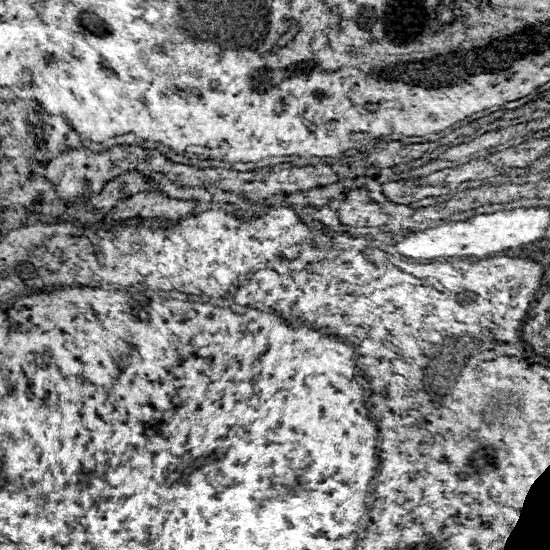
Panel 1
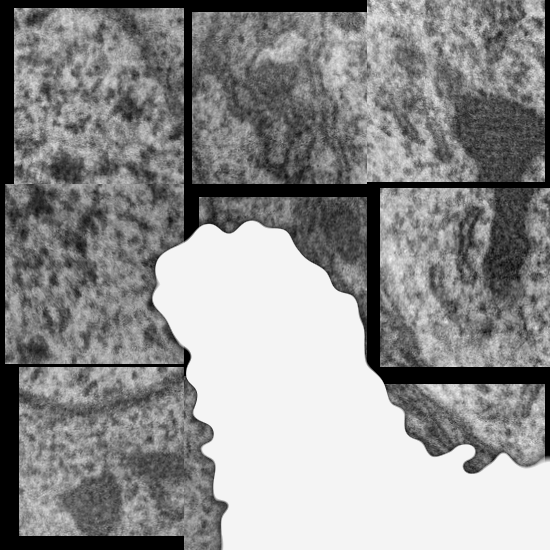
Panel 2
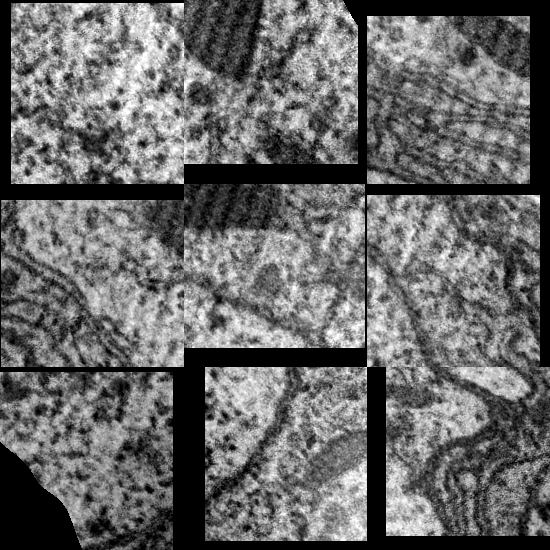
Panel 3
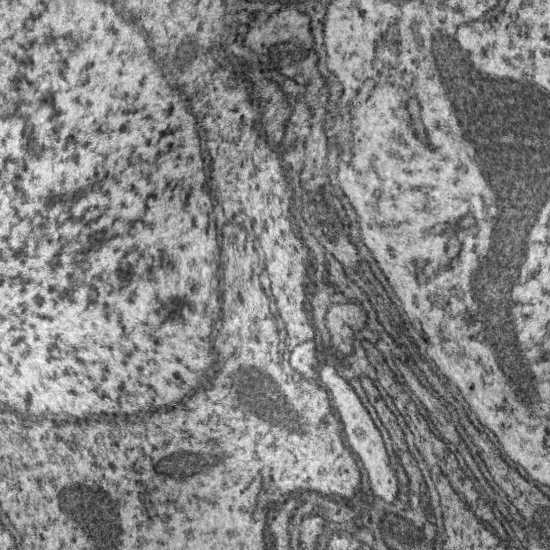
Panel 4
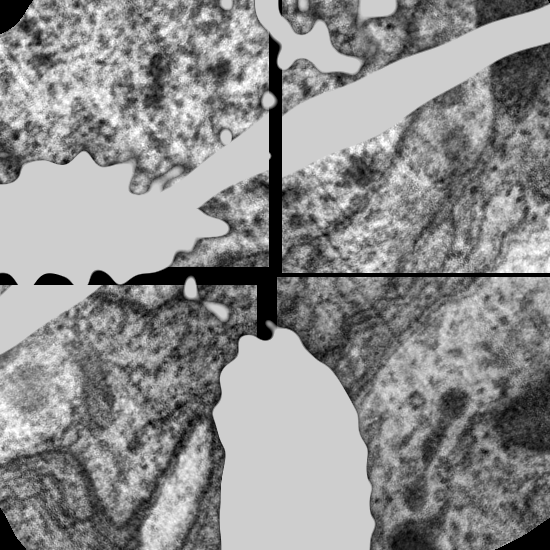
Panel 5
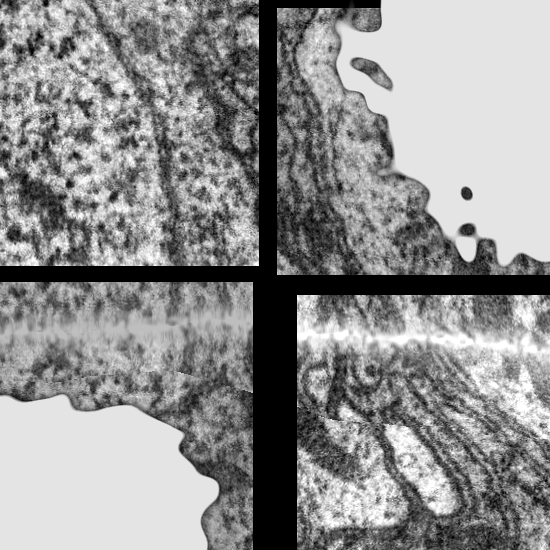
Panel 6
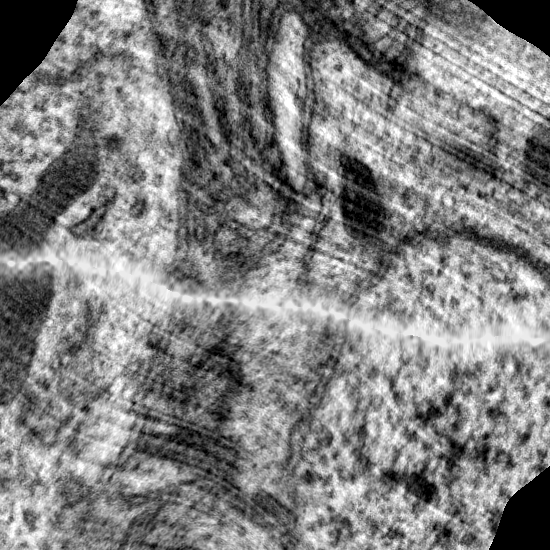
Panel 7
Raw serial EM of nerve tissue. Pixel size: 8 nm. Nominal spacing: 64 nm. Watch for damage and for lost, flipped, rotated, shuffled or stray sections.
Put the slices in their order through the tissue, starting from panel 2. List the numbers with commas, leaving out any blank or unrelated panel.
2, 7, 4, 6, 3, 1, 5

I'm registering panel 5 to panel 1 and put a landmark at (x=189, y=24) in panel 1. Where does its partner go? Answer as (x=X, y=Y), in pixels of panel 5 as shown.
(x=544, y=377)

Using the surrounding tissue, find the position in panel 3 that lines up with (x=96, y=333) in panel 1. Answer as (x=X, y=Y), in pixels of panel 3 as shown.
(x=106, y=25)

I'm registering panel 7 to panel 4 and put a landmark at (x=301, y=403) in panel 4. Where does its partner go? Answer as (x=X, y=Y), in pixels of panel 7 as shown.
(x=328, y=159)

